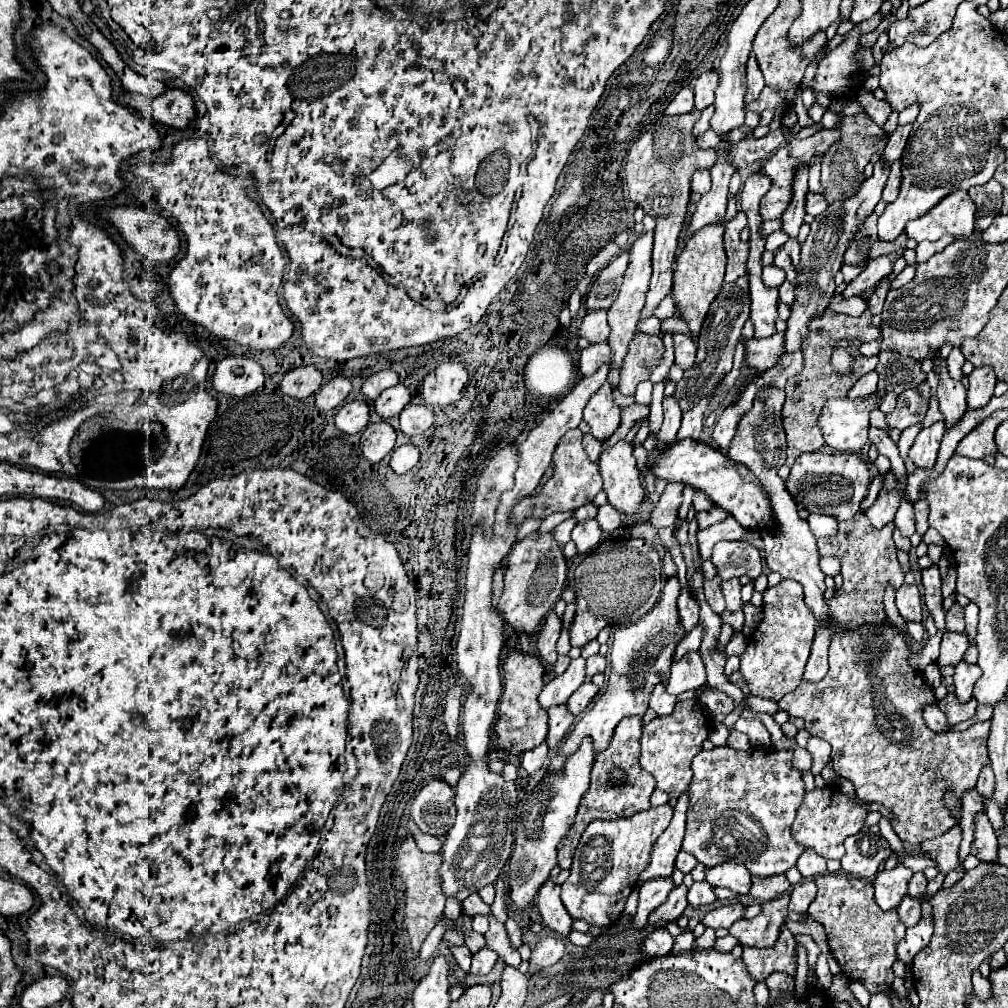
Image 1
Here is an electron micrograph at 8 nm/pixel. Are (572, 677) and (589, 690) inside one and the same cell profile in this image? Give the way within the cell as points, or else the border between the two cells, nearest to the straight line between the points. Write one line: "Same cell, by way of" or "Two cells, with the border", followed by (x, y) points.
Two cells, with the border (566, 704), (570, 695), (584, 682)

